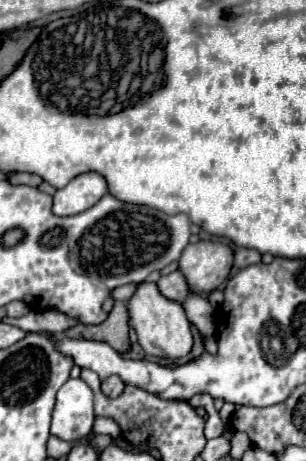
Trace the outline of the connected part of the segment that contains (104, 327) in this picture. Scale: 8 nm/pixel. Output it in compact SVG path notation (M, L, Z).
M116 301L112 311L108 313L108 319L100 325L84 325L78 323L76 327L70 327L68 331L62 333L68 339L94 339L94 341L104 341L116 351L128 351L130 341L128 341L128 309L126 303Z

